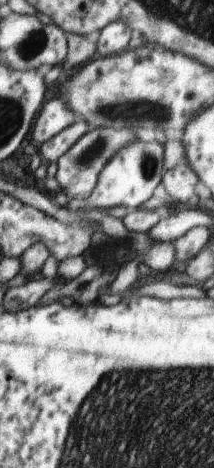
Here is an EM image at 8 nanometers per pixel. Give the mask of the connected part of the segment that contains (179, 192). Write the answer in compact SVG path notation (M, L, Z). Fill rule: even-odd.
M181 160L179 164L165 171L161 184L167 197L176 201L180 208L196 208L198 197L195 194L195 184L197 182L198 177L193 170Z

